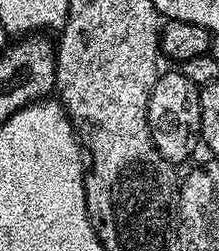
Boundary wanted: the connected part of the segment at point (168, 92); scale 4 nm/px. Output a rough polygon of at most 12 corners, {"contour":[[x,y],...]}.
{"contour":[[181,70],[159,75],[146,109],[171,165],[200,148],[200,88]]}

